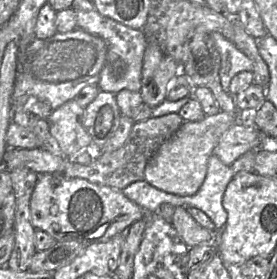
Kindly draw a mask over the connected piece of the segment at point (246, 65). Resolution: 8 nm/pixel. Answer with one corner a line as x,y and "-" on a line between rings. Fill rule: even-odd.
219,32
210,33
220,58
220,82
222,89
229,93
232,78
241,71
253,72
253,62
233,42

